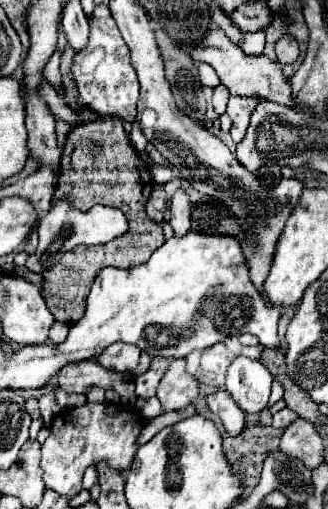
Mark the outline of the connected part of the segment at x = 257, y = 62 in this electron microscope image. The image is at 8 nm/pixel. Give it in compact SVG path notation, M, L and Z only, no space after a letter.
M213 24L209 36L191 46L189 48L189 54L193 60L197 62L207 62L215 68L217 76L221 78L221 84L229 88L231 94L241 94L241 96L259 96L263 100L271 100L271 102L279 102L279 104L295 104L293 98L291 98L291 90L289 90L289 84L287 84L287 78L283 78L283 72L281 72L281 64L277 62L271 62L265 54L245 54L237 44L233 44L229 40L229 36L223 32L221 26Z

